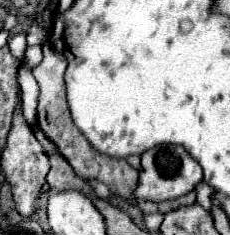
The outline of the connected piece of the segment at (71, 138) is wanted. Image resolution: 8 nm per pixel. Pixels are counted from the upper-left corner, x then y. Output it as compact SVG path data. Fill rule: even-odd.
M43 42L43 60L31 70L39 84L39 98L37 98L37 126L45 132L45 136L57 146L57 150L63 154L63 158L71 164L75 176L83 180L97 180L111 188L113 194L121 196L129 204L137 204L133 198L133 190L137 188L137 170L127 164L127 160L115 160L115 158L103 158L103 154L95 154L87 142L83 142L83 136L75 126L71 126L71 116L67 114L67 98L63 90L63 70L67 68L65 58L55 52L47 42Z

